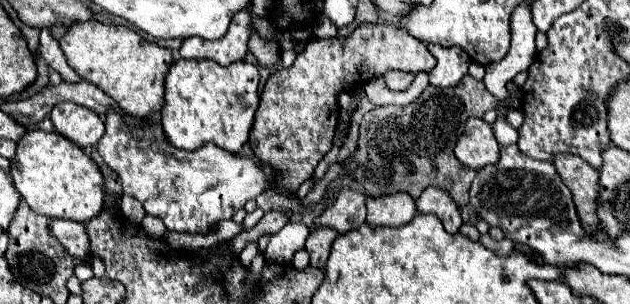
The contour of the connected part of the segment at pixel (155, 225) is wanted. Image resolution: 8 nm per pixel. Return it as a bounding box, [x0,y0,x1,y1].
[141,215,167,237]

